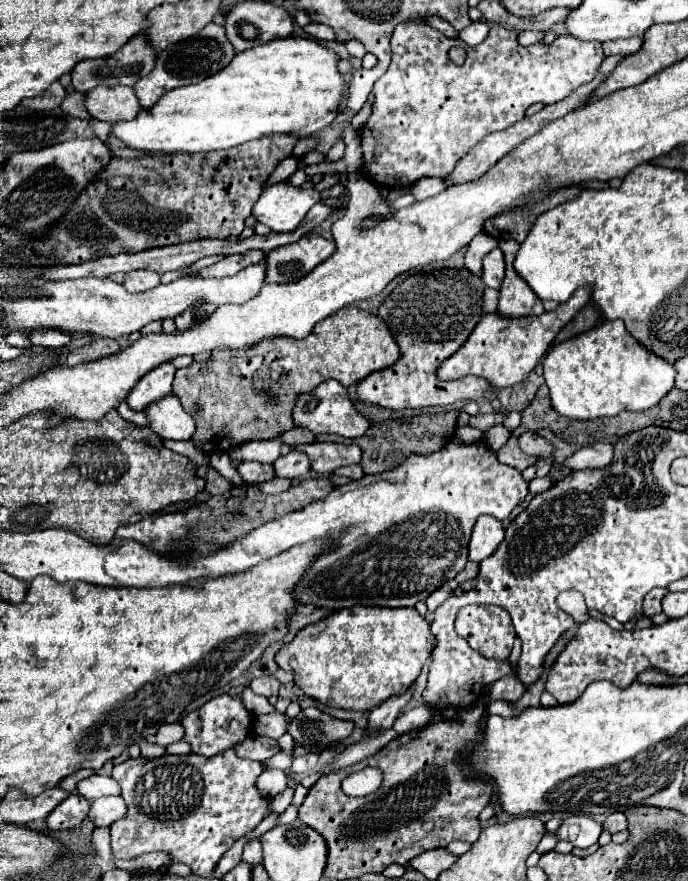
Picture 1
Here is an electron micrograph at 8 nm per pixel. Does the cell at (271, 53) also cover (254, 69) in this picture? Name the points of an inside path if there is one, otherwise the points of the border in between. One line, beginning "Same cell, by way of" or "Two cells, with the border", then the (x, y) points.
Same cell, by way of (257, 67)

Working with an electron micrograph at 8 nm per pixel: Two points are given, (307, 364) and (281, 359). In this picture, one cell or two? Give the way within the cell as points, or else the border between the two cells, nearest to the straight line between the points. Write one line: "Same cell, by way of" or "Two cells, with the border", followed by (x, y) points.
Same cell, by way of (293, 364)

